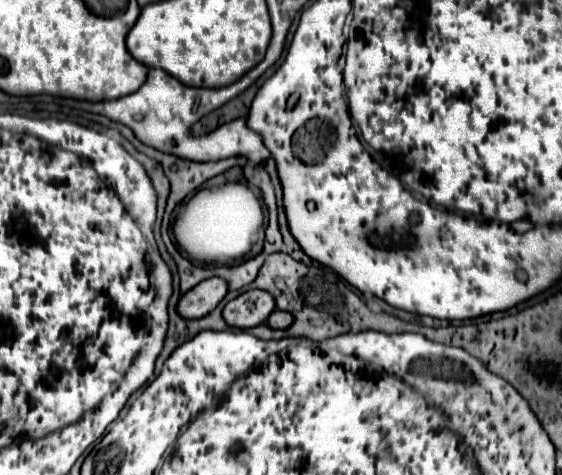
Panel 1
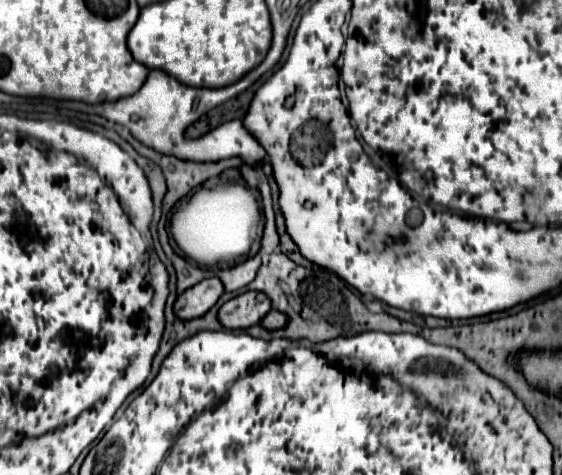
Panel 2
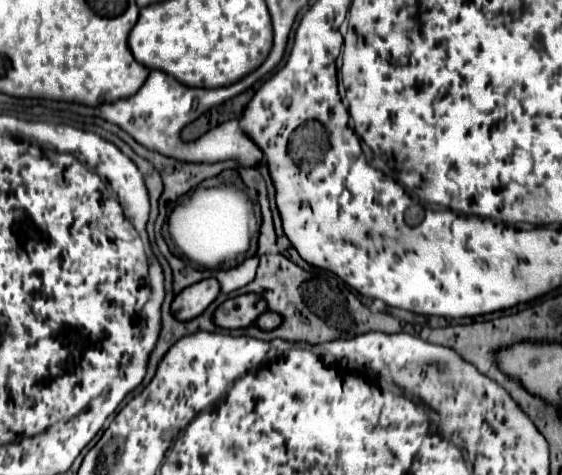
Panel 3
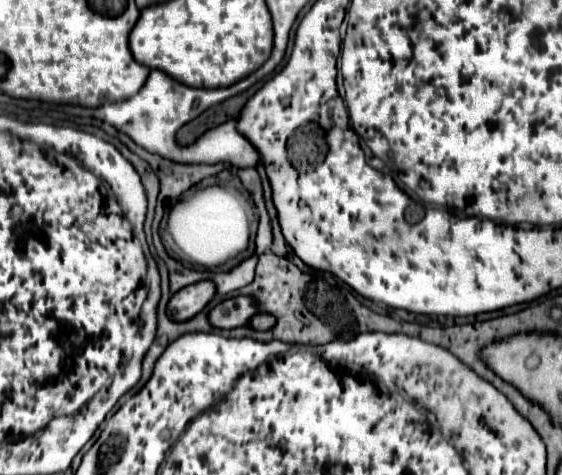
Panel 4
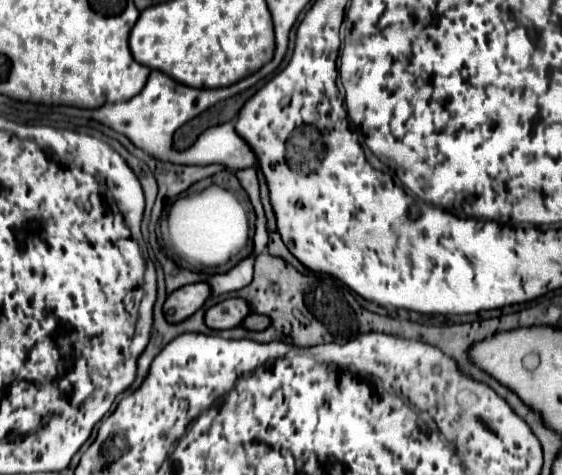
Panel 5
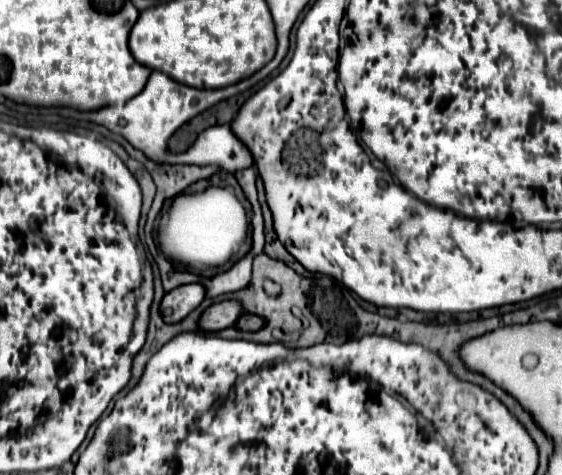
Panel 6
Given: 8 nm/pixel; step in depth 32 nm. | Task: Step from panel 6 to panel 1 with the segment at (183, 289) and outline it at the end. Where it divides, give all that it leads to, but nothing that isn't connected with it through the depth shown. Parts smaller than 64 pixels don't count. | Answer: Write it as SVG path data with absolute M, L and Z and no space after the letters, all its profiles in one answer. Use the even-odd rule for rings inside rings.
M222 278L202 280L198 286L190 288L186 294L182 294L182 298L178 300L176 312L186 320L202 318L218 306L218 302L226 296L226 292L228 292L226 280L222 280Z

